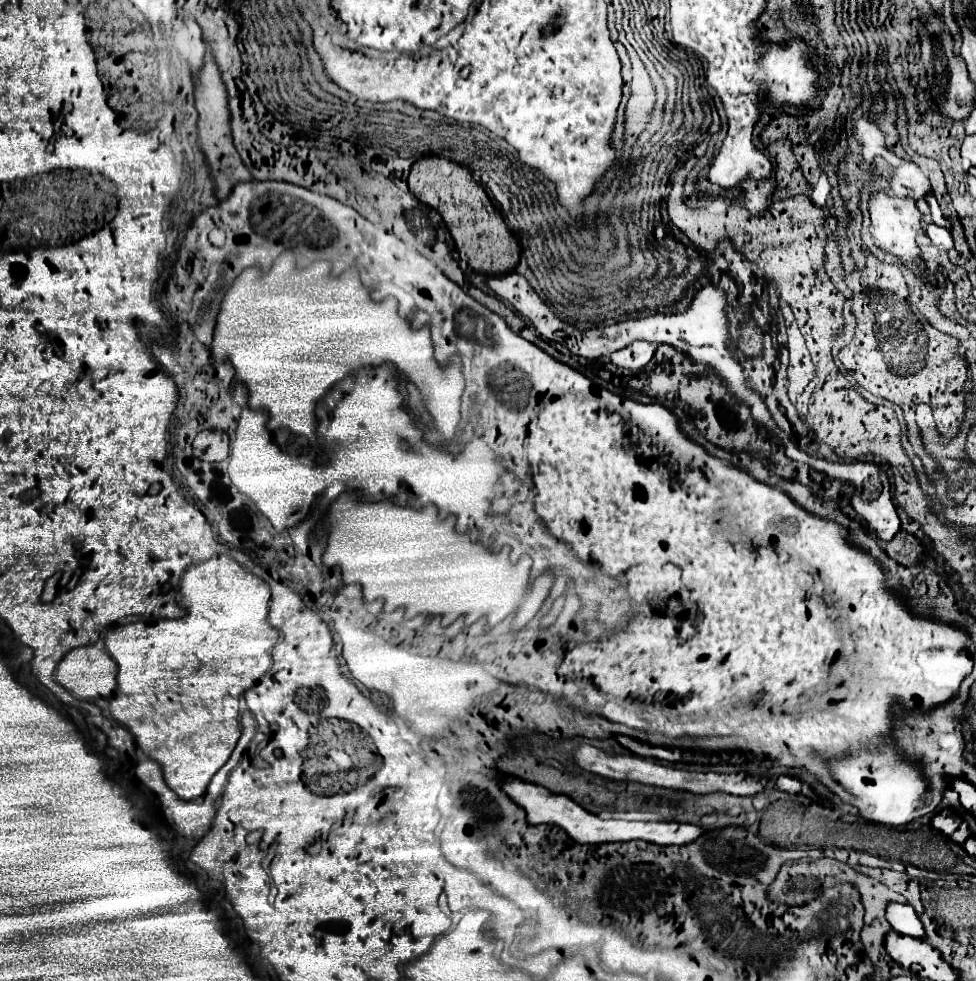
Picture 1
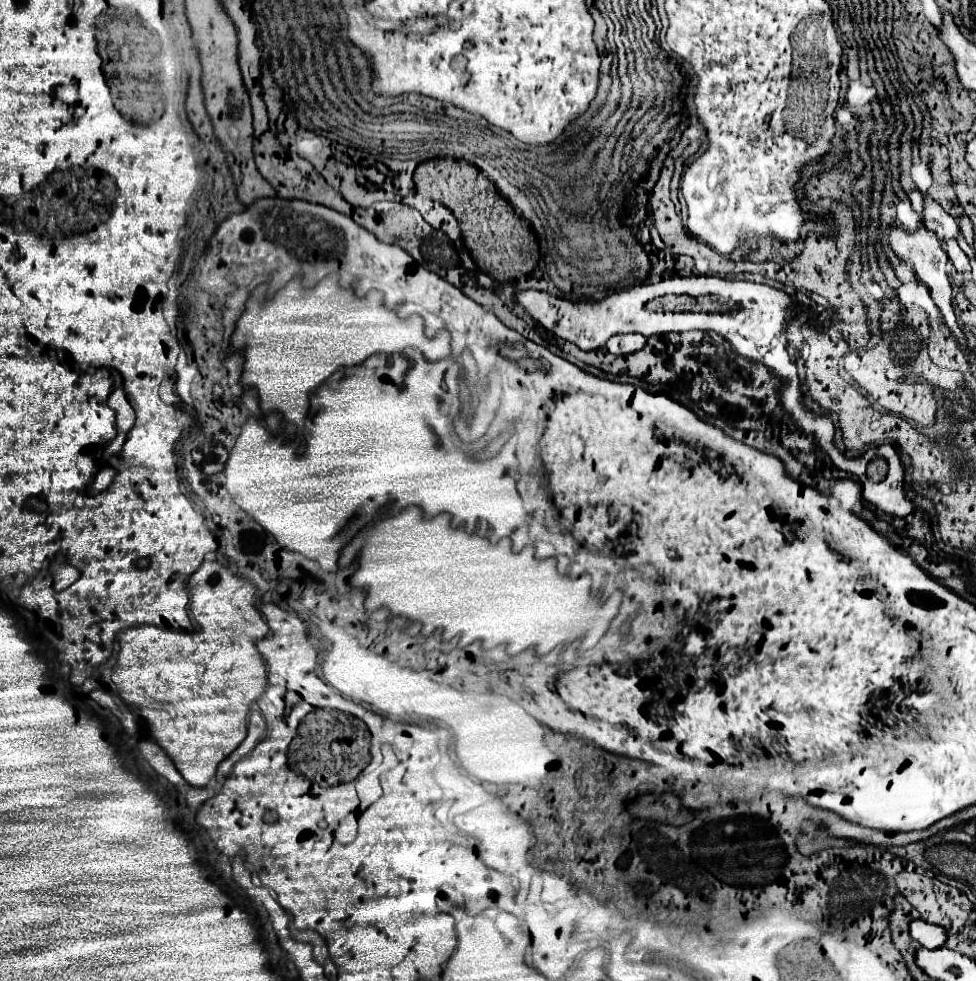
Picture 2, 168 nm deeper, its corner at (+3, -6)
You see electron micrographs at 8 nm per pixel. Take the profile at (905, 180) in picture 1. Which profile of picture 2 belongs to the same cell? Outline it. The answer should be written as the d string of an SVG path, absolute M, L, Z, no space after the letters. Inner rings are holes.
M923 193L921 197L923 197L923 225L935 231L939 239L953 239L959 231L955 219L949 213L945 213L941 205L927 193Z

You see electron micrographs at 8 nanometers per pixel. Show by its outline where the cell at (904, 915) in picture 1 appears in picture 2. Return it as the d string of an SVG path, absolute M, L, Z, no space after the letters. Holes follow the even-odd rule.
M913 919L913 923L909 923L909 935L927 949L935 949L945 943L945 931L939 925L925 923L923 919Z

